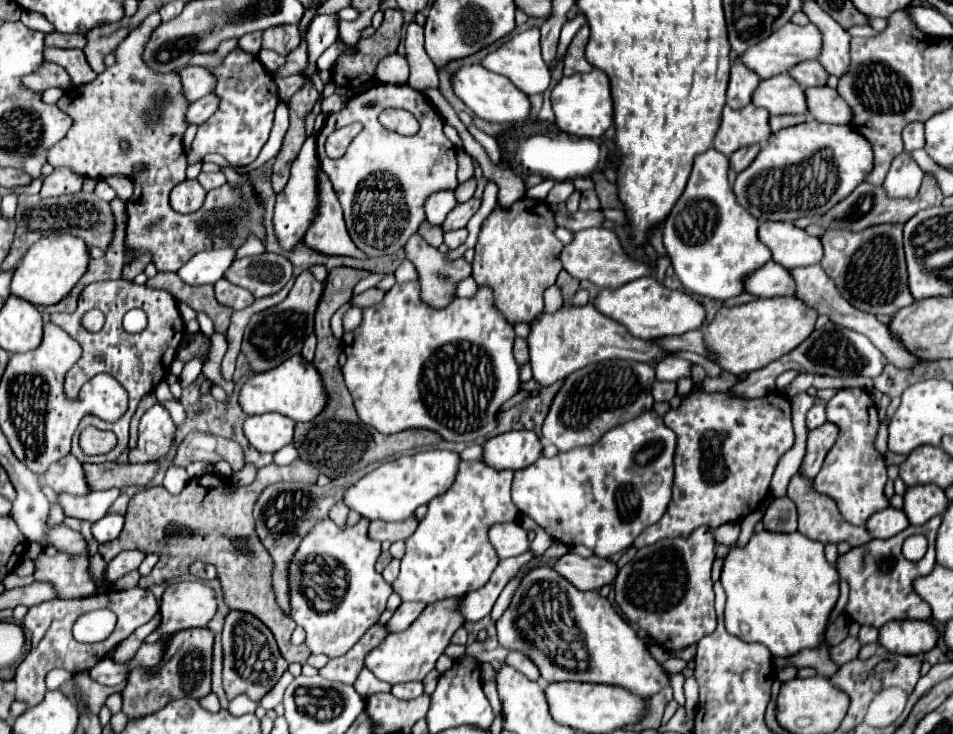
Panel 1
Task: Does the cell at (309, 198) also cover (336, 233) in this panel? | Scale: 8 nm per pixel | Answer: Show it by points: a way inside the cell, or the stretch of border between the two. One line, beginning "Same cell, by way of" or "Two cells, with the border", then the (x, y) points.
Two cells, with the border (304, 241), (305, 234), (310, 230), (311, 224), (314, 222), (314, 219), (318, 217), (318, 207), (320, 204), (318, 173), (320, 171)

